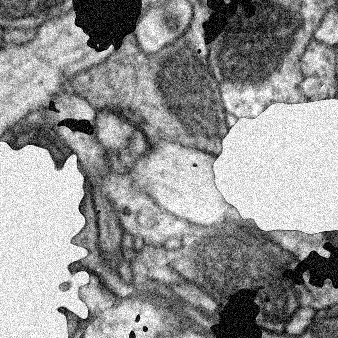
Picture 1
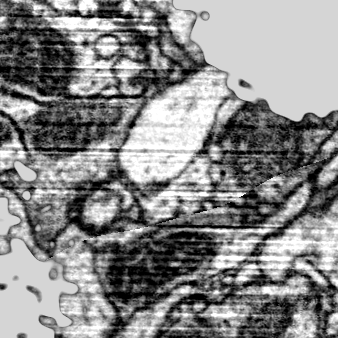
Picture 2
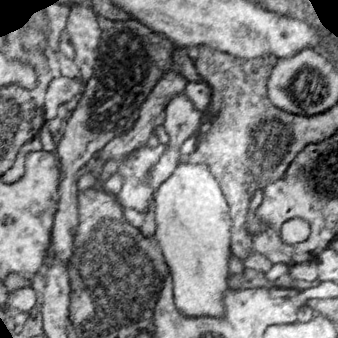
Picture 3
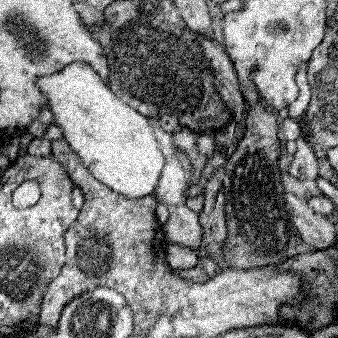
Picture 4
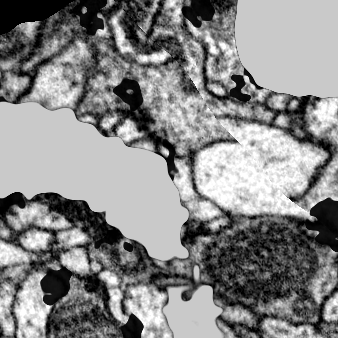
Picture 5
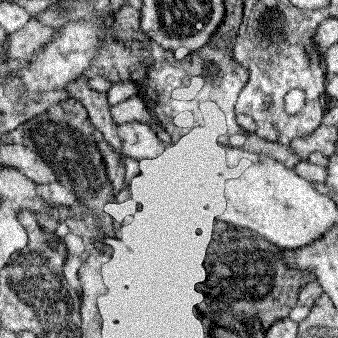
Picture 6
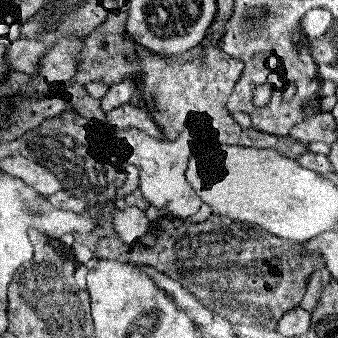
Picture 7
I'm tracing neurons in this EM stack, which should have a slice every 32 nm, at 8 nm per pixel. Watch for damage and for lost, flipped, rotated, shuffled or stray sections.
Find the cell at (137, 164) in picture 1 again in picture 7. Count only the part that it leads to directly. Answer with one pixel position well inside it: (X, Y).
(255, 184)

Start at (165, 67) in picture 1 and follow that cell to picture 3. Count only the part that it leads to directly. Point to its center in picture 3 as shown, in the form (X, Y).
(247, 143)

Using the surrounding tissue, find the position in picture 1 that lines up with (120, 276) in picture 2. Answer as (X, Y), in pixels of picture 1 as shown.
(31, 137)

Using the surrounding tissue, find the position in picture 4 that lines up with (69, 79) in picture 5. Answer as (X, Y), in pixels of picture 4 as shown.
(193, 307)

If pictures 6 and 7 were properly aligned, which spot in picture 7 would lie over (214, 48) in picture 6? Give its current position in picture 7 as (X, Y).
(204, 45)

